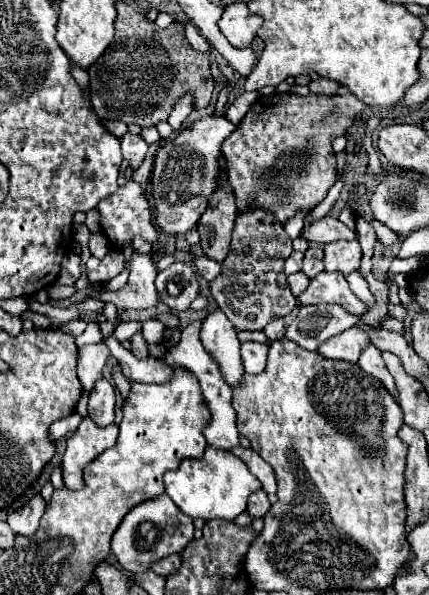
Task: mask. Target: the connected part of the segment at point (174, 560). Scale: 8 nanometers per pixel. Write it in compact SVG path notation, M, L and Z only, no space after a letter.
M179 553L167 555L167 557L151 563L151 571L157 573L157 575L163 575L163 577L169 577L169 575L177 573L179 567L181 567L181 555Z

